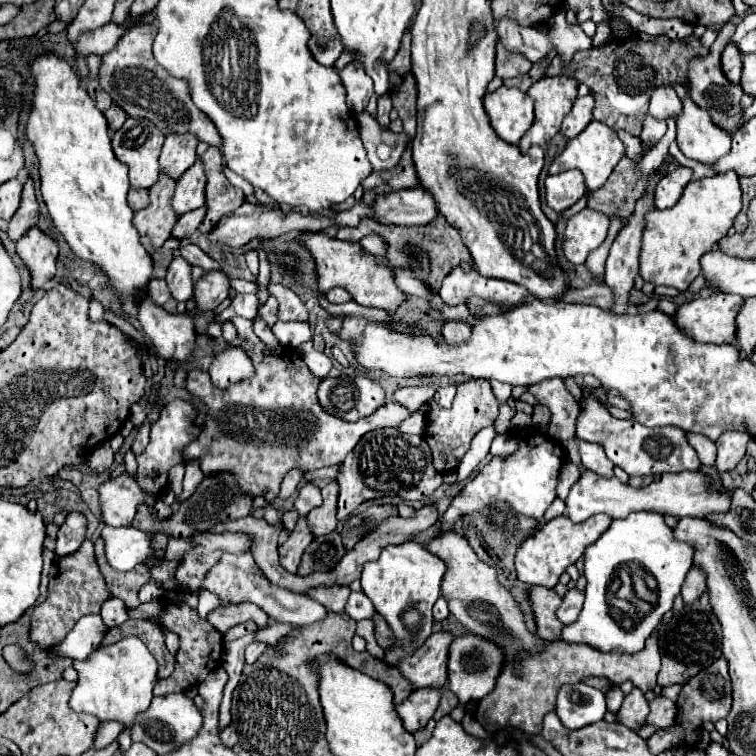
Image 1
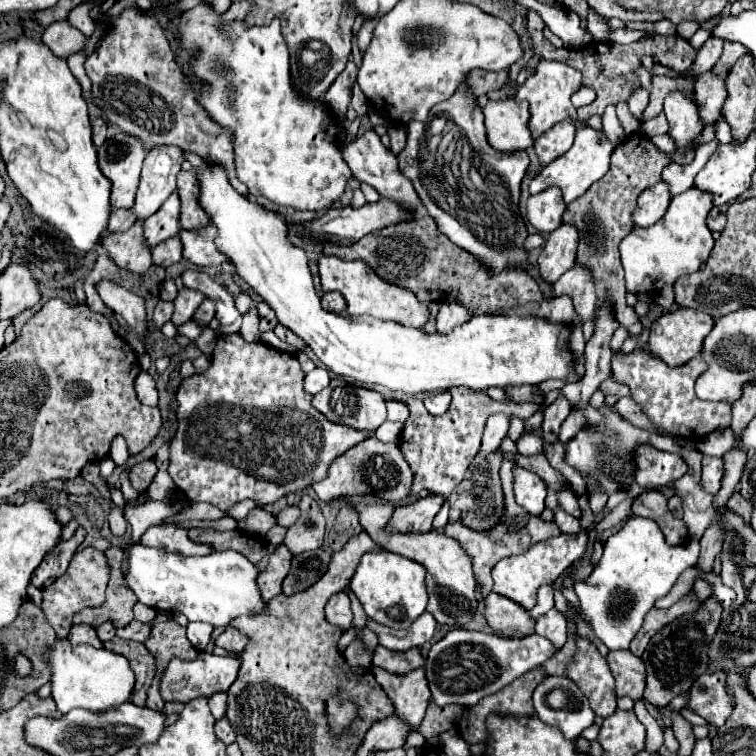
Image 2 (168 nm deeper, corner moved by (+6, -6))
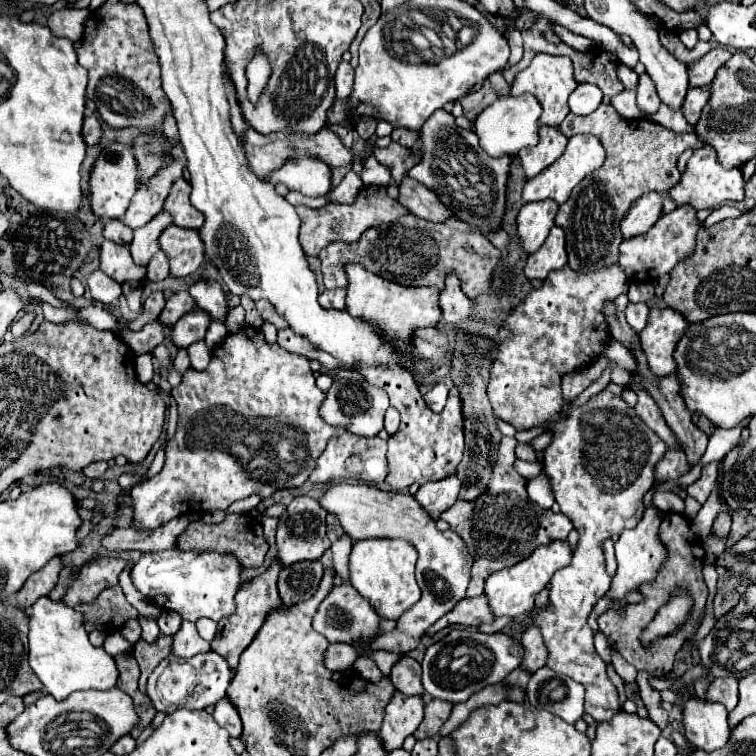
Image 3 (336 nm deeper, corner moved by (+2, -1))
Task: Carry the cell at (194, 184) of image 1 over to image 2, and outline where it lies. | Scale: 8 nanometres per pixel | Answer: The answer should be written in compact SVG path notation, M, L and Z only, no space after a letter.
M178 191L172 193L164 205L146 219L146 225L144 225L144 237L146 237L146 243L150 247L158 245L160 241L172 237L172 235L178 235L180 227L178 227Z

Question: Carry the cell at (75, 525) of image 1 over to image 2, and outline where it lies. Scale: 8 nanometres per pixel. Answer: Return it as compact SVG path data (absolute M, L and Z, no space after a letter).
M82 527L76 529L76 533L68 539L68 541L60 541L46 557L44 561L38 565L38 569L34 571L34 577L32 577L32 583L36 587L50 587L70 565L70 559L72 555L76 553L78 545L84 541L84 535L86 531Z

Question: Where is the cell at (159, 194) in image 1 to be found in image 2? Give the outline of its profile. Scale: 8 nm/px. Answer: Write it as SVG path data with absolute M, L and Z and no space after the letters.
M136 221L128 231L124 233L108 233L102 239L102 245L106 247L108 255L116 261L116 265L130 269L134 273L144 275L152 265L150 247L146 247L146 241L142 239L144 221Z

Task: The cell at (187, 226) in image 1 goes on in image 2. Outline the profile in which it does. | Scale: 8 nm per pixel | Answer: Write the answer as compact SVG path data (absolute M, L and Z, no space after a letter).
M178 235L158 243L158 247L152 249L152 263L156 265L172 265L182 259L182 243L178 243Z

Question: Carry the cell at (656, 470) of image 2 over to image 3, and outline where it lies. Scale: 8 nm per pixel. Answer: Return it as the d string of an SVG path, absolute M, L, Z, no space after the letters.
M666 450L664 458L656 464L656 480L676 480L690 470L682 450Z

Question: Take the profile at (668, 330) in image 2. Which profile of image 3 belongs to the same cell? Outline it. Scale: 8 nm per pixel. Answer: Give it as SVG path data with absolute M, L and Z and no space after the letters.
M652 308L648 326L640 332L642 352L646 354L650 372L658 378L670 376L676 372L676 364L672 360L674 346L688 328L682 314L670 308Z

